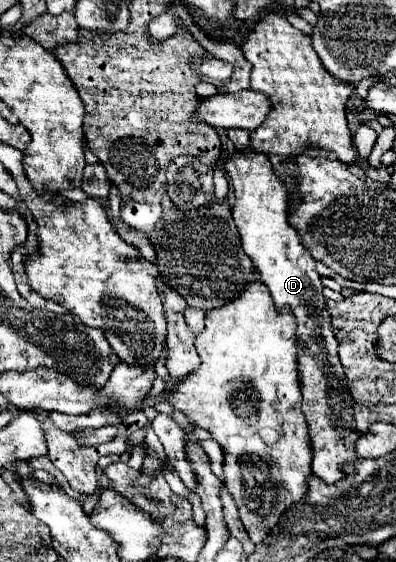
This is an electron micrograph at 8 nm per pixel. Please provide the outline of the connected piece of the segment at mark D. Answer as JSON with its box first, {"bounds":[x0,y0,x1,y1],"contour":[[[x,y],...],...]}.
{"bounds":[226,149,360,485],"contour":[[[246,149],[244,153],[236,153],[228,163],[226,163],[226,173],[228,179],[234,187],[234,223],[240,231],[242,237],[242,249],[244,253],[252,259],[254,267],[260,273],[262,283],[268,287],[276,311],[282,309],[290,309],[290,313],[296,317],[296,325],[298,325],[298,373],[300,373],[300,389],[302,389],[302,411],[304,417],[308,421],[310,427],[310,439],[312,439],[312,475],[326,481],[328,485],[346,479],[348,475],[342,471],[344,463],[354,463],[358,459],[356,455],[356,441],[360,439],[360,431],[354,427],[354,399],[344,375],[344,367],[342,361],[338,357],[338,341],[334,337],[334,329],[332,329],[332,315],[328,313],[326,307],[326,297],[322,295],[322,277],[316,271],[316,261],[312,259],[310,251],[304,249],[300,235],[296,233],[296,229],[292,229],[288,217],[288,197],[286,197],[286,189],[280,187],[278,179],[274,177],[270,165],[268,165],[268,157]]]}

